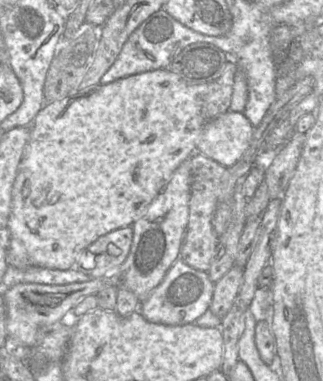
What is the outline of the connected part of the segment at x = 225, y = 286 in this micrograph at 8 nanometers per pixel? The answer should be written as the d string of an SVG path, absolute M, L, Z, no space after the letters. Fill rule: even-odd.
M234 266L222 278L214 283L209 311L219 318L230 310L238 295L243 278L243 267Z

